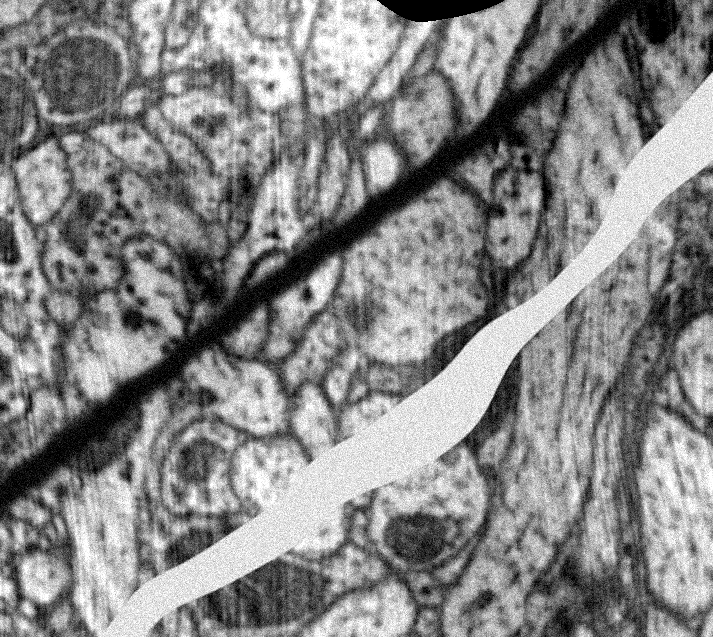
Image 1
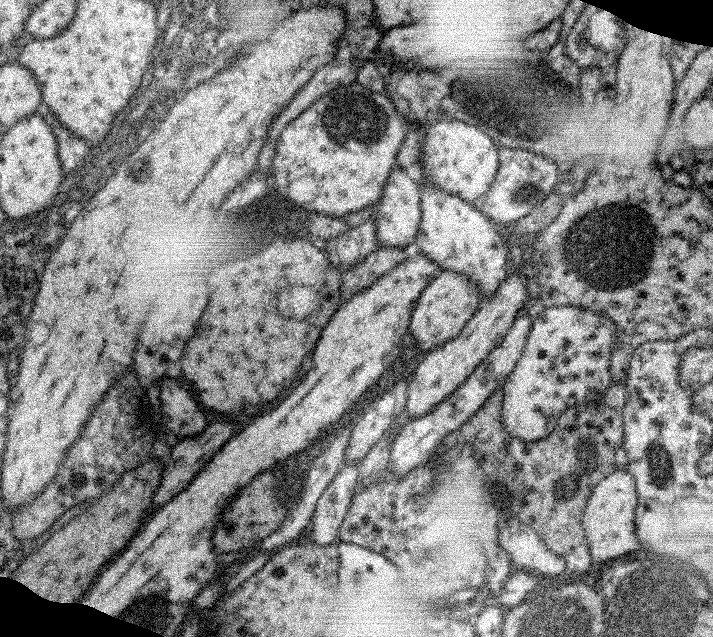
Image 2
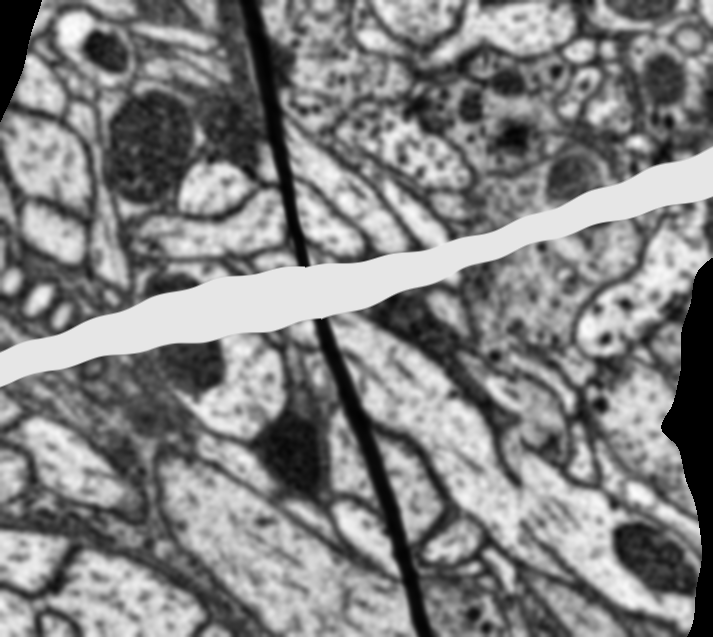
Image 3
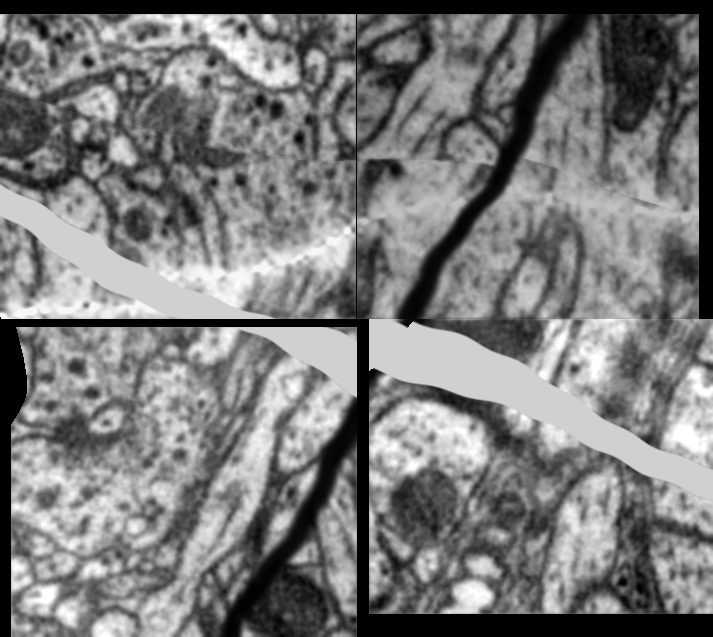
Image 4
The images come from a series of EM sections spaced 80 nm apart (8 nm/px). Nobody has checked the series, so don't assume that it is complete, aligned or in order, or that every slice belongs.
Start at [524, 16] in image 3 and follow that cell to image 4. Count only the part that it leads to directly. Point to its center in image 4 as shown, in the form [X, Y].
[80, 363]

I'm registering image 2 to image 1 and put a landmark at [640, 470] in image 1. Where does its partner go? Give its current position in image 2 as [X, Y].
[126, 89]

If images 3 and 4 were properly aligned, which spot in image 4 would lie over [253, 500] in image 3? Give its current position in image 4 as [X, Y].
[564, 362]

